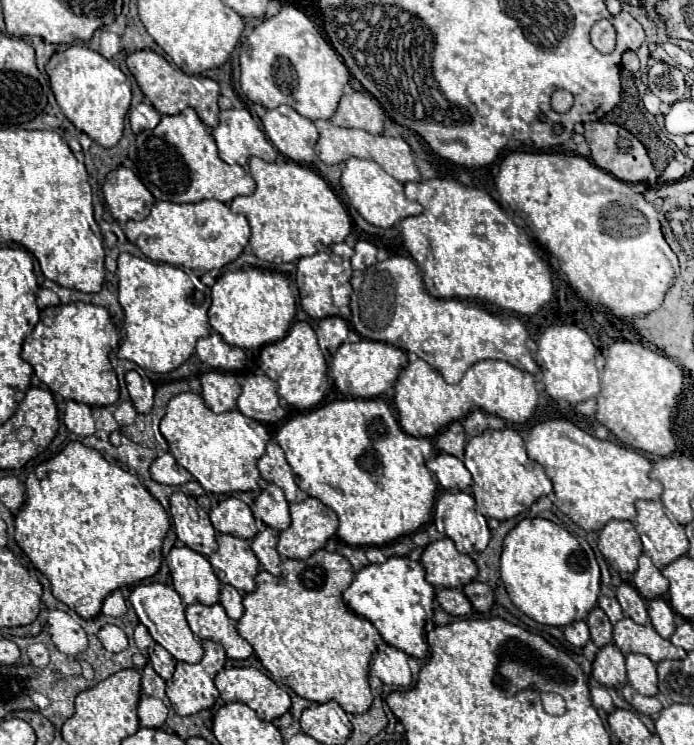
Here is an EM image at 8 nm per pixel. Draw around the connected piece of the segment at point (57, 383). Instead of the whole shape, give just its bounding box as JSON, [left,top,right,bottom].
[21,302,120,406]

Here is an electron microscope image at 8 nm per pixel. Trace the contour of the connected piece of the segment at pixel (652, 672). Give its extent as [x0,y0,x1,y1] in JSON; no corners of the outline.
[627,654,657,696]

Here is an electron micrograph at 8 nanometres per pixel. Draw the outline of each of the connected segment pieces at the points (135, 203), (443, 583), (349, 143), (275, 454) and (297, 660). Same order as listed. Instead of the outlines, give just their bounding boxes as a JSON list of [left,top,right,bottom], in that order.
[[103,166,153,226],[421,538,477,588],[315,120,421,184],[259,438,307,502],[237,550,383,714]]

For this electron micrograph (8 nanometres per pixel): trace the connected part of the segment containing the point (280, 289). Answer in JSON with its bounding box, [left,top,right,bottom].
[209,268,295,348]

